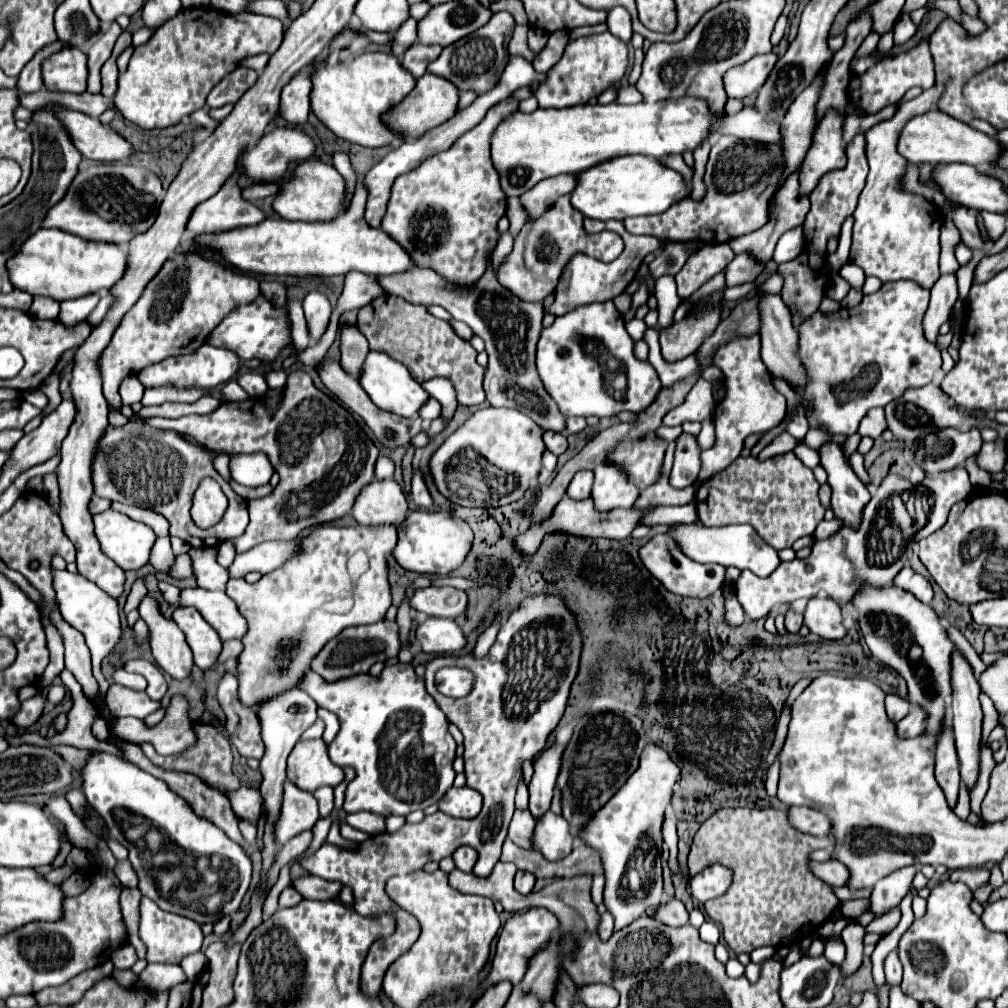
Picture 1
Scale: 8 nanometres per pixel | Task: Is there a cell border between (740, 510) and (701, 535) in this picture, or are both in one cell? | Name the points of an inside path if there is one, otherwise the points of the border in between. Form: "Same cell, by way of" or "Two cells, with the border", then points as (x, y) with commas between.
Two cells, with the border (703, 525), (722, 528), (735, 524), (750, 524), (759, 533), (759, 536), (762, 536), (763, 540), (767, 541), (767, 544), (770, 544), (779, 552)

